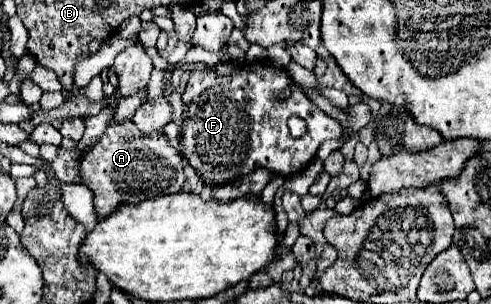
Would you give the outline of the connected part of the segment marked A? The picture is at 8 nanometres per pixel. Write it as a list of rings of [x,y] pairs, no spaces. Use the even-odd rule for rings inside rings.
[[[131,119],[117,123],[109,121],[105,133],[81,159],[81,177],[95,193],[97,217],[107,217],[119,205],[137,203],[157,195],[179,193],[185,181],[183,161],[179,151],[161,133],[139,133]]]

